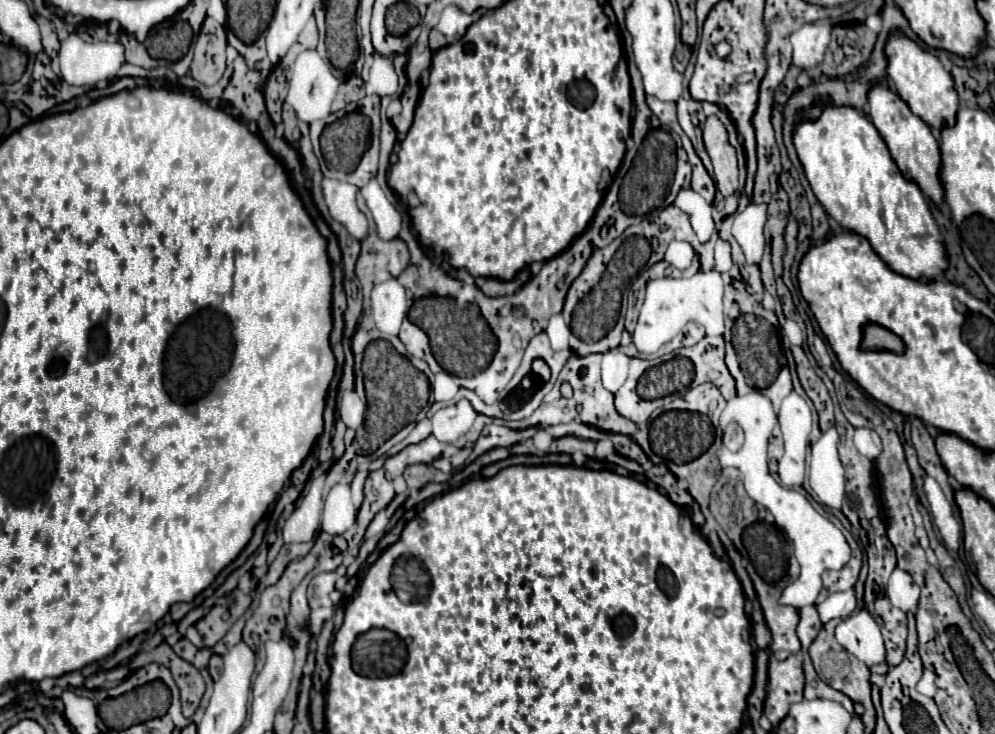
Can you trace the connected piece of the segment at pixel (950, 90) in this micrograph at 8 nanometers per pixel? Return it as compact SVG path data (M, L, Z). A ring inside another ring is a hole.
M893 29L889 33L885 43L885 55L887 55L887 77L893 81L899 97L909 105L909 109L931 127L941 129L945 123L953 125L955 113L959 109L959 99L951 73L941 65L941 61L929 51L923 51L901 29Z

